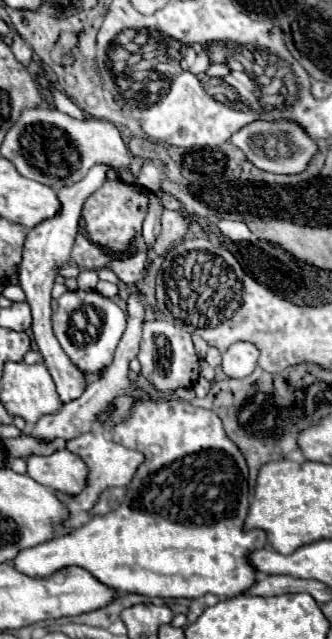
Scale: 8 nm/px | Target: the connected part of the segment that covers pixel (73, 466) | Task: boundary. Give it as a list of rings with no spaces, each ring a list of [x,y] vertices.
[[[57,450],[51,456],[29,456],[27,474],[57,492],[77,496],[87,486],[87,464],[69,450]]]

